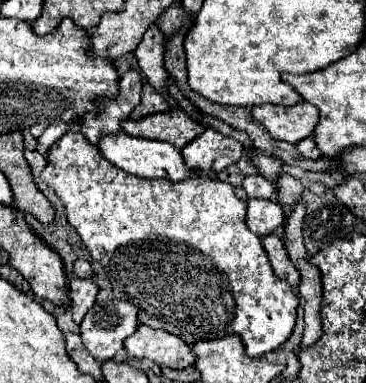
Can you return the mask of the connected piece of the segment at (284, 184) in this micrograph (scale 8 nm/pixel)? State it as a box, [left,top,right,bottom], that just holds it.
[277,174,303,206]

